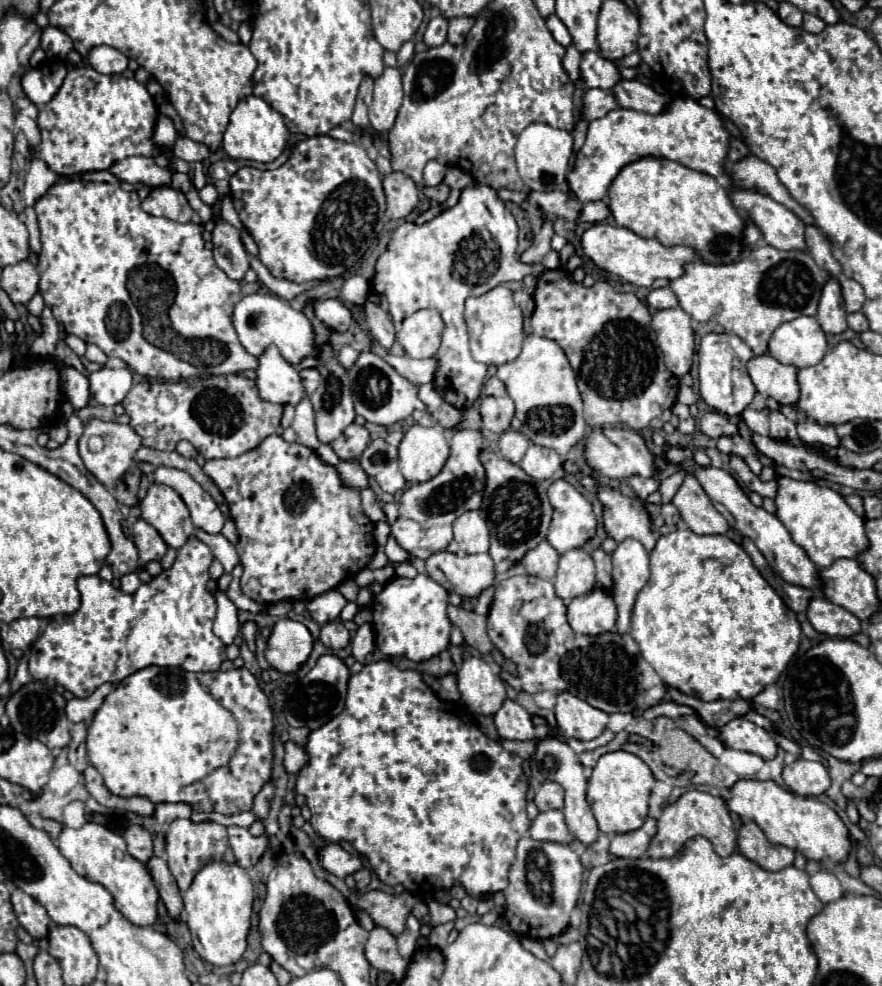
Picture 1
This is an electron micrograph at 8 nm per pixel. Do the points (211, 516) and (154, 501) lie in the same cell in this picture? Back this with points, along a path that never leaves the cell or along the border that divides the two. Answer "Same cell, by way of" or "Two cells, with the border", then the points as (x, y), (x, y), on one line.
Two cells, with the border (153, 482), (171, 486), (181, 496), (189, 509), (191, 520), (196, 529)

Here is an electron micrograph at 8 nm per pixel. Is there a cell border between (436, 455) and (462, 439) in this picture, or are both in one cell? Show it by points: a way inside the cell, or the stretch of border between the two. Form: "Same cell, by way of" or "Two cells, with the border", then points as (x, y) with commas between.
Two cells, with the border (410, 485), (431, 480), (431, 478), (434, 478), (441, 472), (450, 456), (450, 436)

